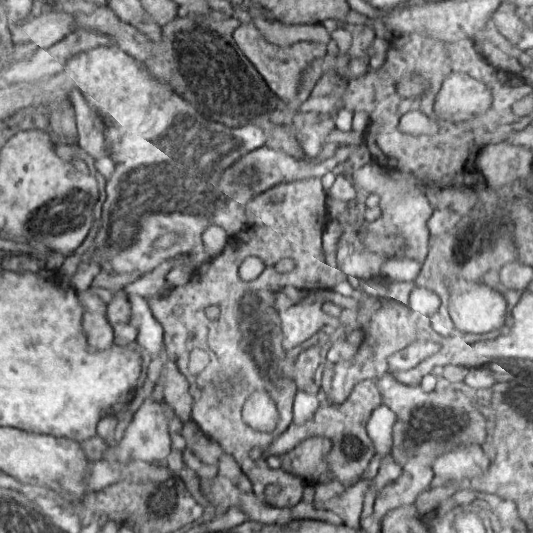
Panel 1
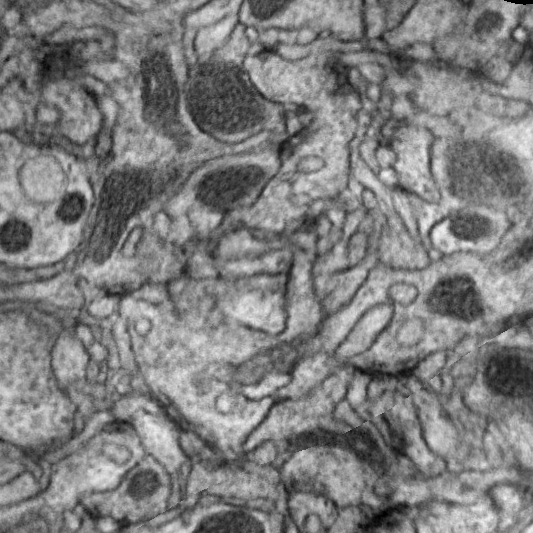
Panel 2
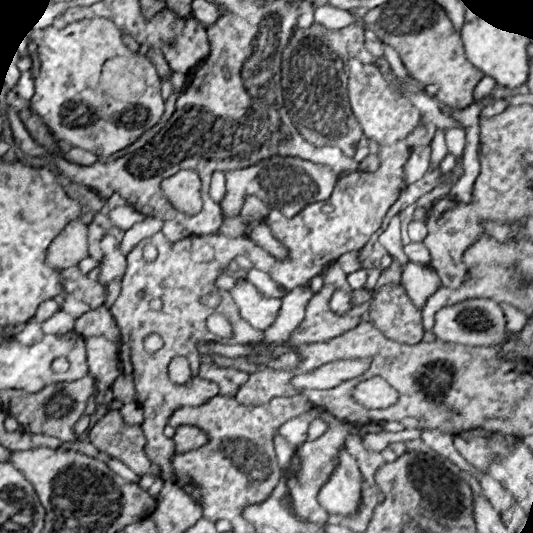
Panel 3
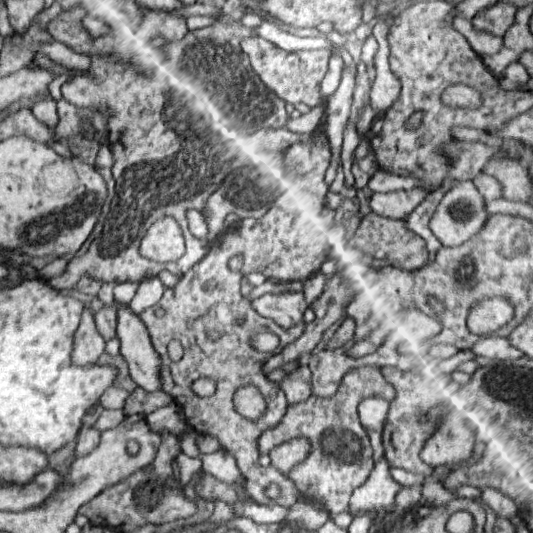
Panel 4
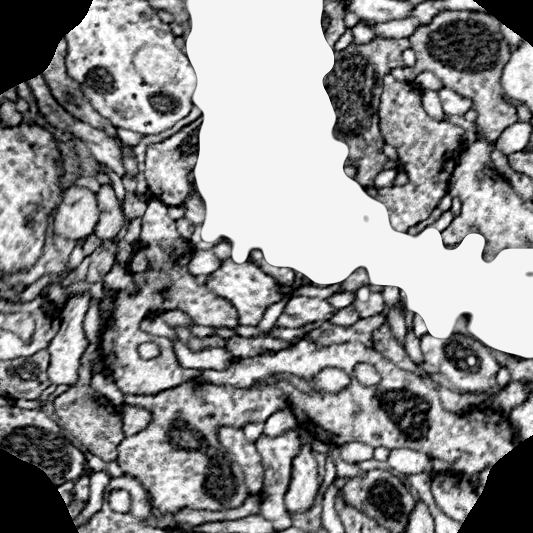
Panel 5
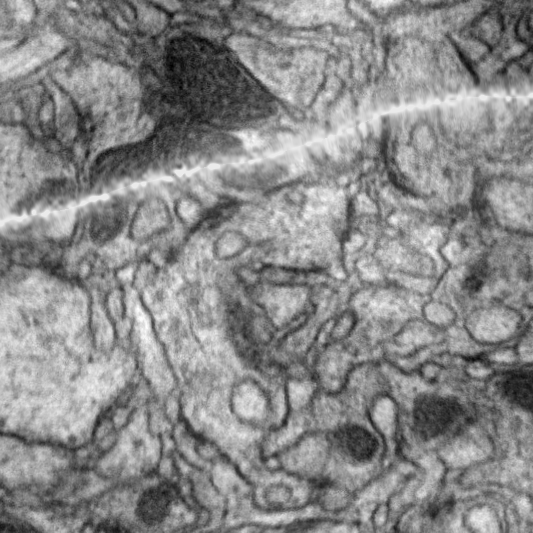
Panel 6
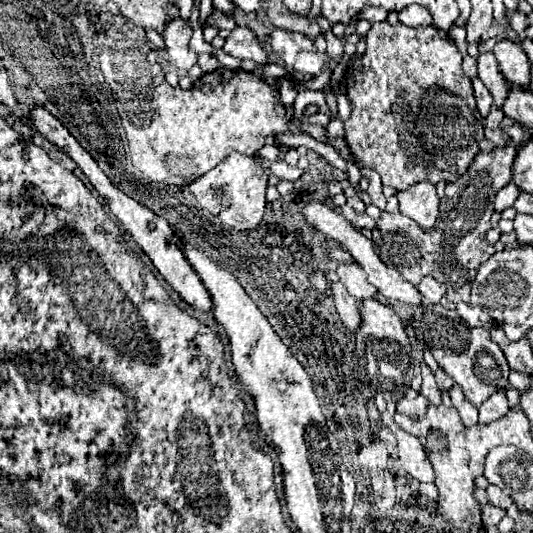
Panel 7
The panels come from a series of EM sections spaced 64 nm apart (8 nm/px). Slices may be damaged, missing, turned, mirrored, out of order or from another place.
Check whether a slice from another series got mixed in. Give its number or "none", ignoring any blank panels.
7

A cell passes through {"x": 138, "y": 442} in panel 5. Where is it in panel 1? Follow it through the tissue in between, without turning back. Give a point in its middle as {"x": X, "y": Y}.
{"x": 346, "y": 426}

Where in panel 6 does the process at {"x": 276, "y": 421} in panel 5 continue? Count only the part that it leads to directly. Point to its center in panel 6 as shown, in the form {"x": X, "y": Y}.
{"x": 384, "y": 413}

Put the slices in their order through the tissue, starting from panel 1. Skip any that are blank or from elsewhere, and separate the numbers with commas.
1, 6, 4, 3, 2, 5

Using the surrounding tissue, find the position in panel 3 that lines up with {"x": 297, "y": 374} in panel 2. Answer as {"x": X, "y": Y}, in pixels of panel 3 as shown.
{"x": 254, "y": 378}

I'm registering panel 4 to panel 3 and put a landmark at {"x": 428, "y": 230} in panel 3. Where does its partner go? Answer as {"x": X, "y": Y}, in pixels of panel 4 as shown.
{"x": 382, "y": 157}

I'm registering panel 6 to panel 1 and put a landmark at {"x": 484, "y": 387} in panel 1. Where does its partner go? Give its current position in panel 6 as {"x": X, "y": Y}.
{"x": 485, "y": 378}

